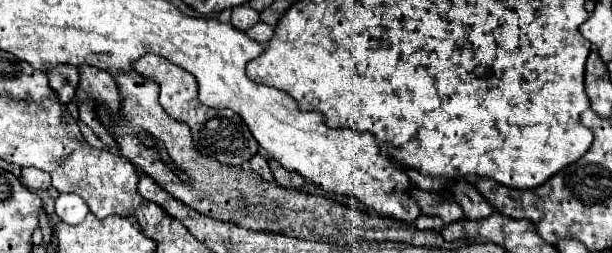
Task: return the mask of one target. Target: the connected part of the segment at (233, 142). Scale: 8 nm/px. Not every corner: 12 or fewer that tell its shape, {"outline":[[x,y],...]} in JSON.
{"outline":[[160,54],[134,62],[194,146],[242,166],[258,142],[232,110],[198,100],[196,78]]}

